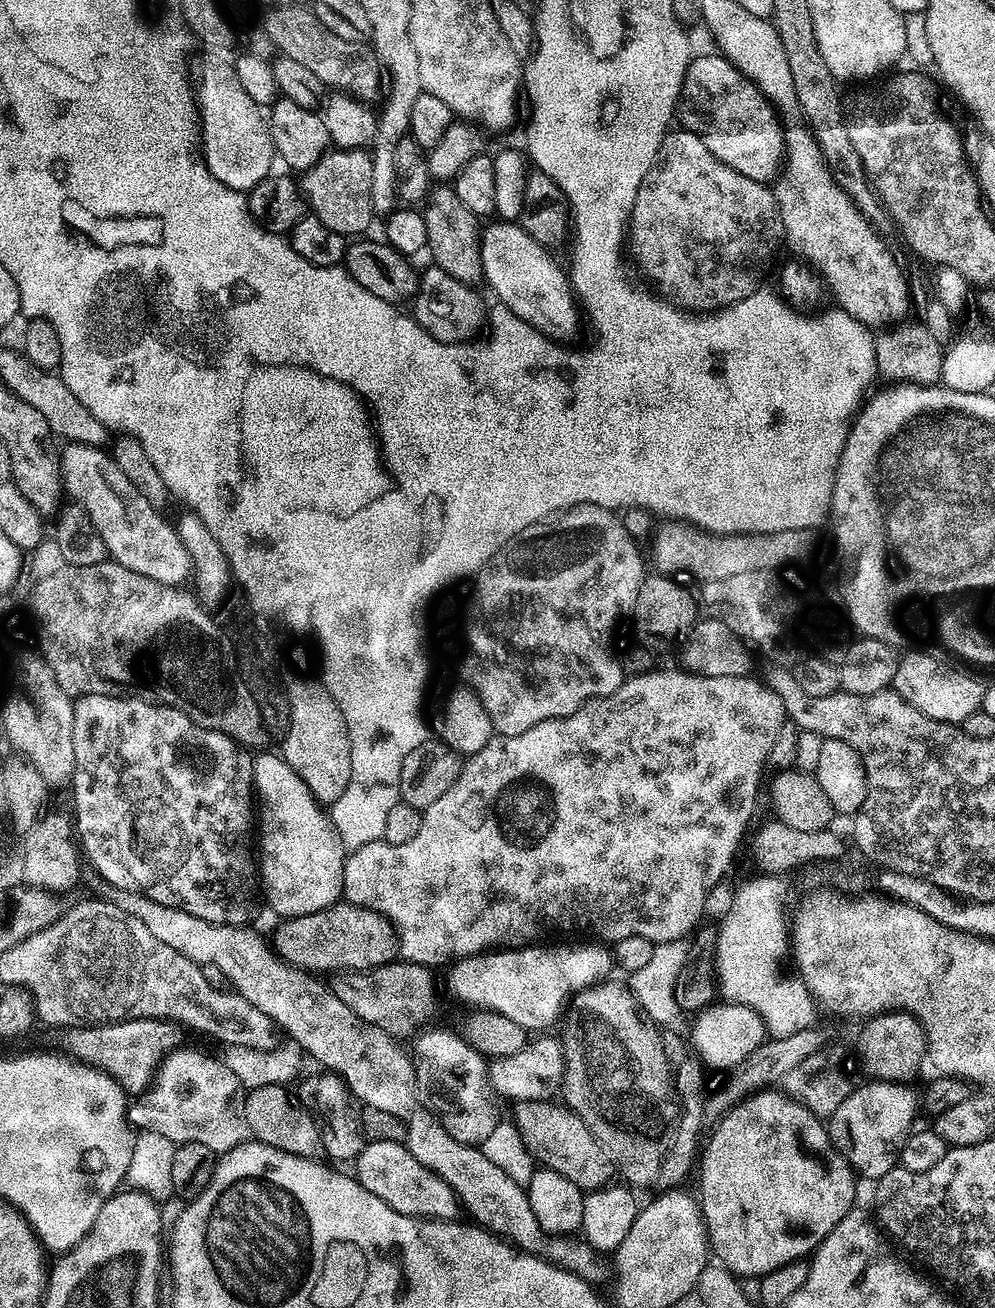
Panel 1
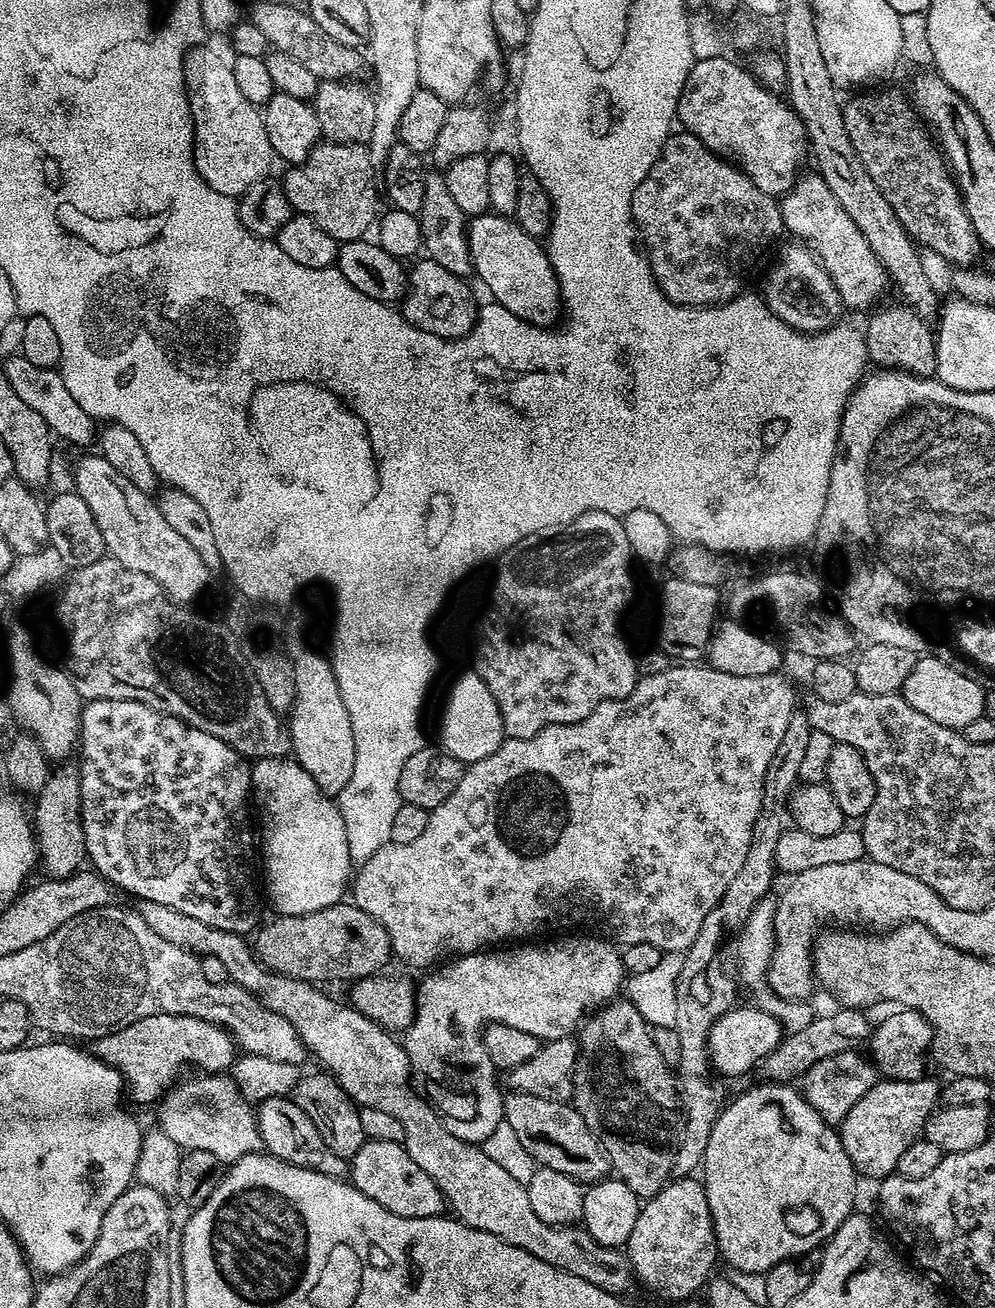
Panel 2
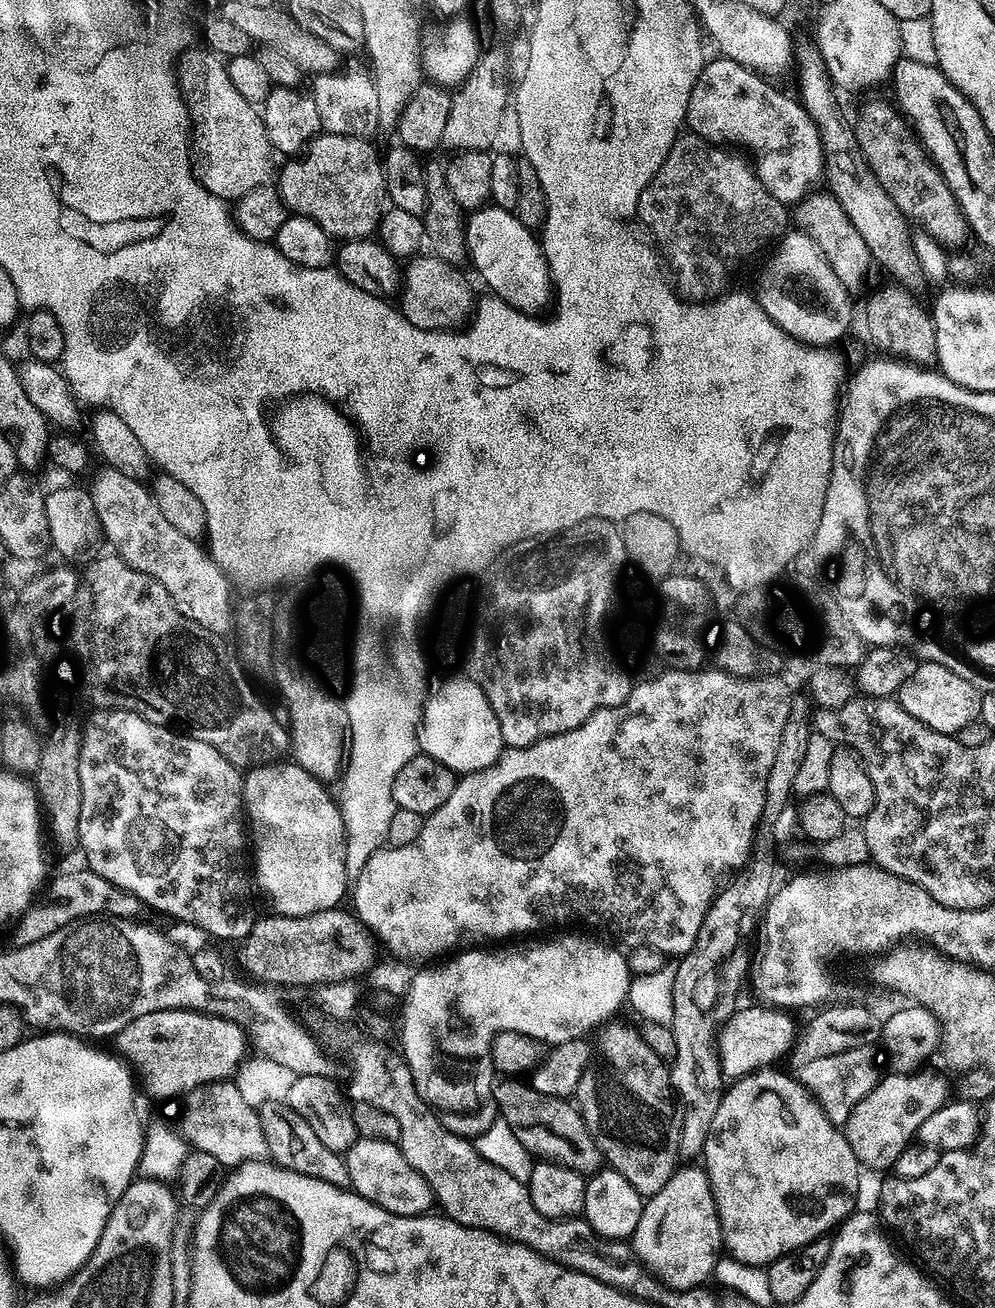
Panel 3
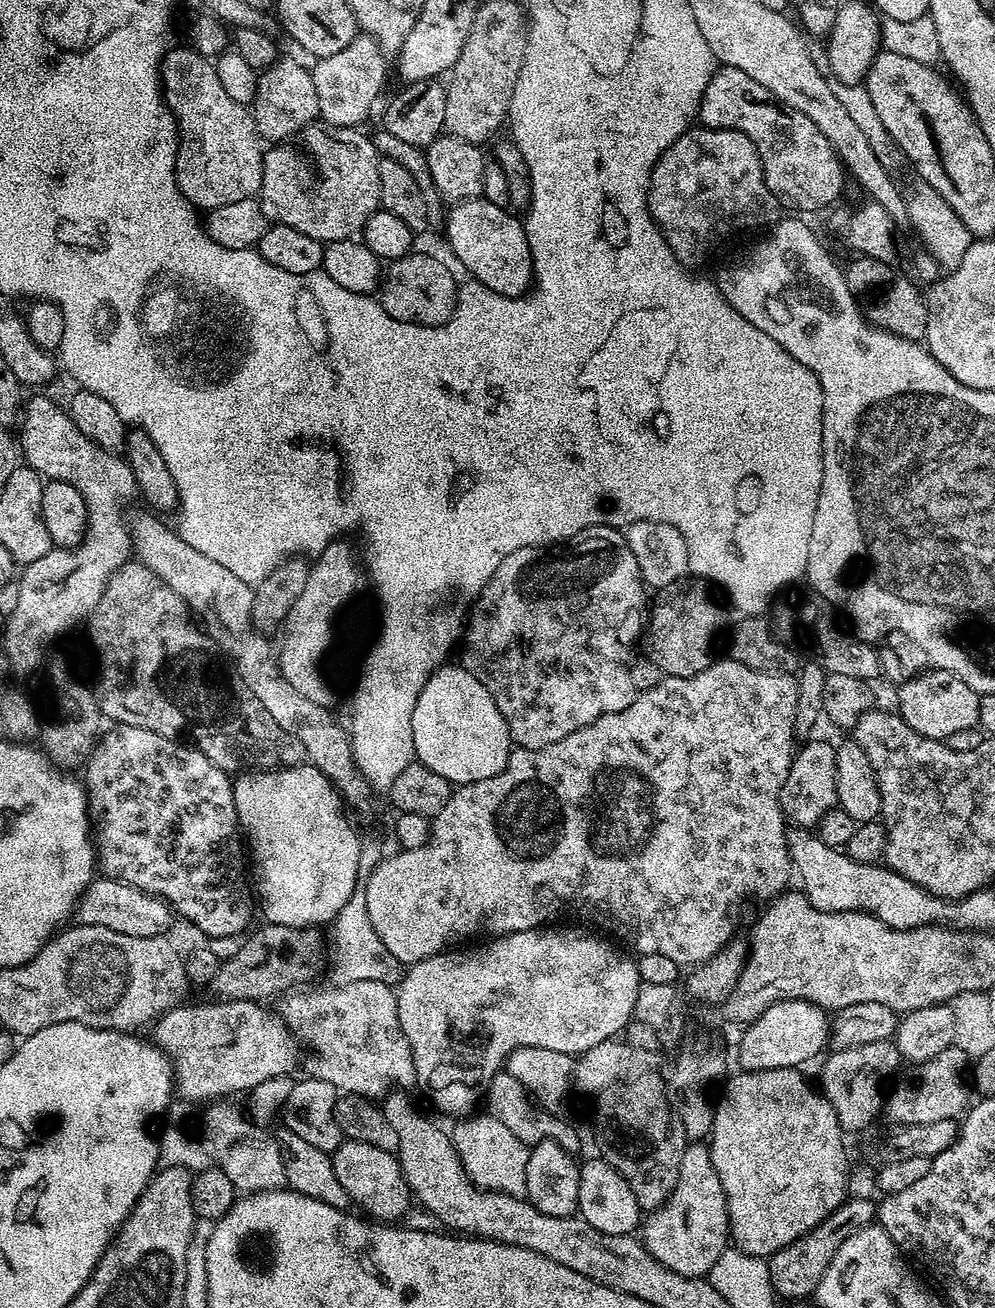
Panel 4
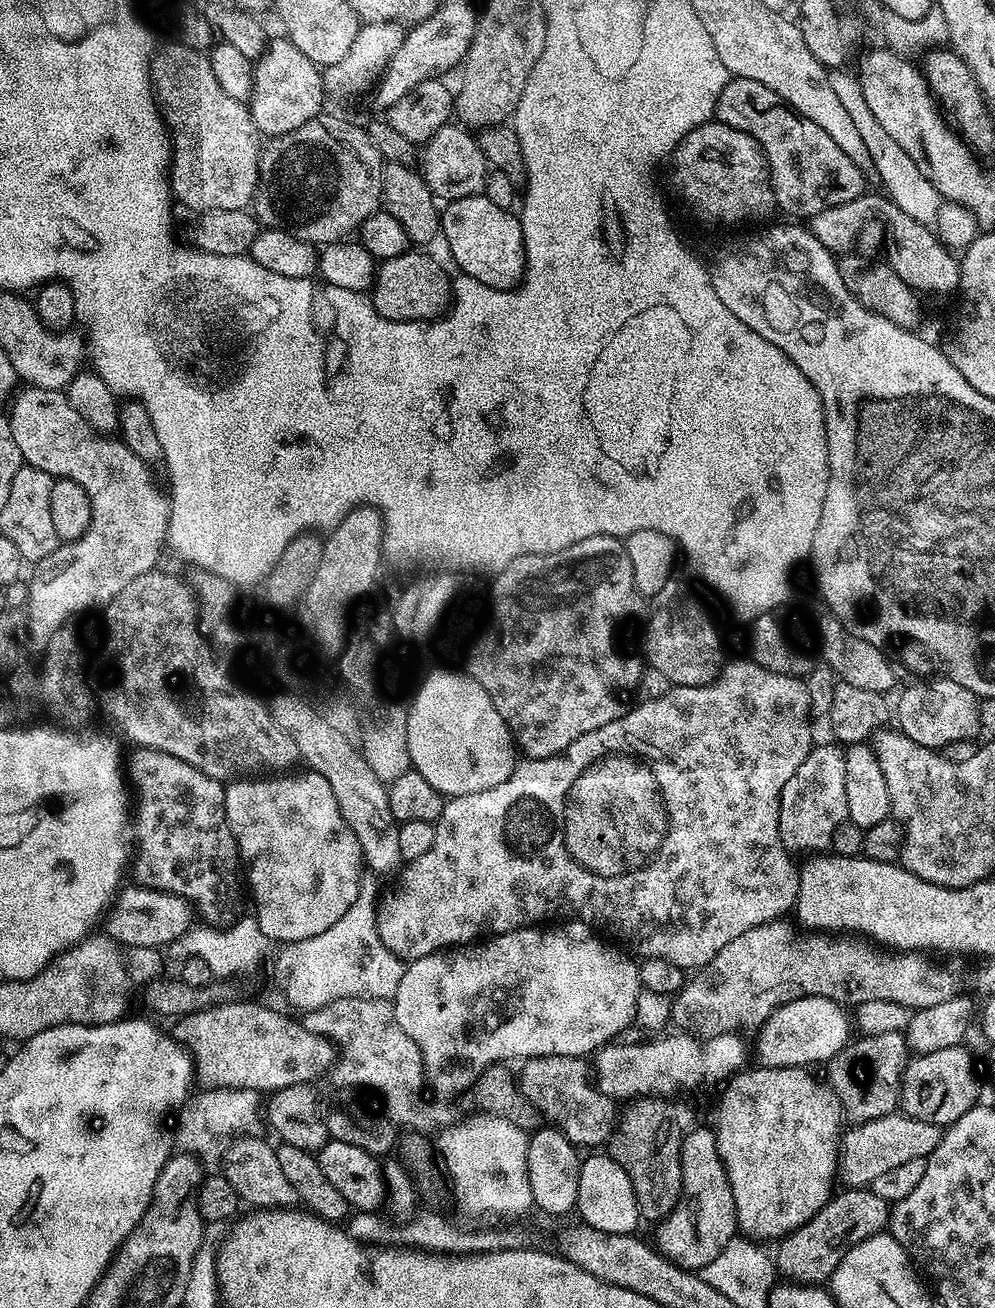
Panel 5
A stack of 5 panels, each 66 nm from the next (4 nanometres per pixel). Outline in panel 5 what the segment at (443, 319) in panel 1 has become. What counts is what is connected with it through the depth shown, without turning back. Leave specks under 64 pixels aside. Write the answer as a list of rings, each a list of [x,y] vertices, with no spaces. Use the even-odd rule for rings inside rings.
[[[409,250],[398,254],[398,258],[383,261],[377,267],[376,279],[372,281],[370,299],[372,308],[387,320],[434,320],[444,315],[450,307],[454,287],[448,281],[444,268],[436,260],[431,260],[424,250]]]

